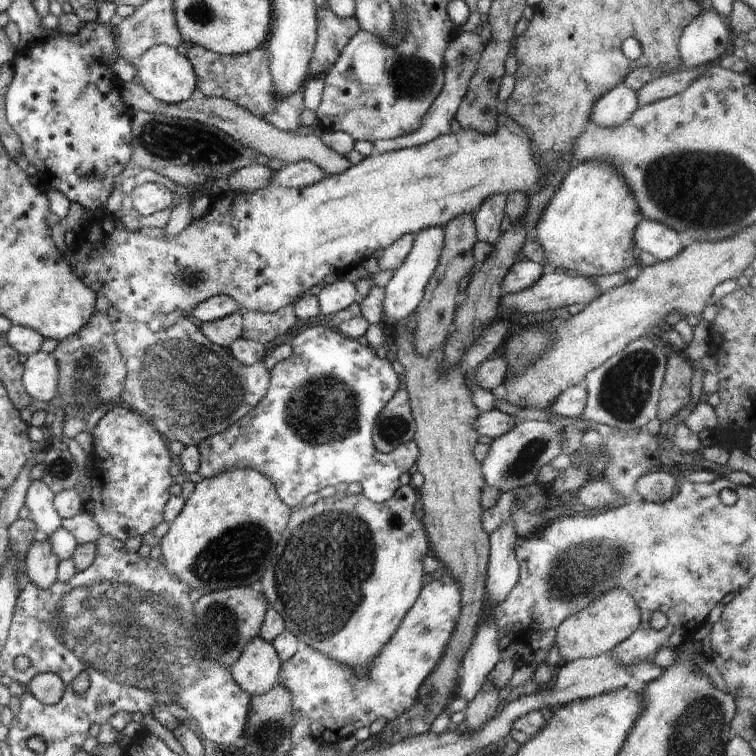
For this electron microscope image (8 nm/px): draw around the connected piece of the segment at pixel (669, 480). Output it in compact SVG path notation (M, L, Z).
M661 469L647 472L637 480L636 496L648 502L663 503L679 489L677 478Z

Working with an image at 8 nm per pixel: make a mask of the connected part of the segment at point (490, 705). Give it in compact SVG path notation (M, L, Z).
M488 680L480 687L480 692L468 702L465 719L470 731L479 731L496 714L496 708L501 702L498 699L499 690Z

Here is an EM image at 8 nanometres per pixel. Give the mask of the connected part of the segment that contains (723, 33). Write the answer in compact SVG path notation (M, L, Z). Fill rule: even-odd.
M714 8L703 10L687 27L679 38L679 53L683 68L703 68L720 60L722 54L730 53L735 45L730 39L731 28L726 27L724 19Z

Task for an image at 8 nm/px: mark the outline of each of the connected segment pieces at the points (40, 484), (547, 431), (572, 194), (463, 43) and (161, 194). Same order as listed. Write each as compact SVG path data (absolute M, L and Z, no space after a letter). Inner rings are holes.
M40 478L31 481L25 494L25 506L29 508L28 518L37 526L40 536L49 536L60 527L59 514L53 505L55 494Z
M523 420L516 421L515 425L502 436L494 439L490 445L488 456L481 464L482 474L485 484L499 488L501 492L511 491L520 487L526 487L536 482L539 470L547 465L553 458L562 453L563 444L561 443L562 428L558 424L550 421Z
M592 159L579 163L565 174L545 206L535 226L535 233L551 269L577 270L584 277L596 277L602 274L624 273L628 267L640 264L633 240L635 228L643 218L627 180L617 168L606 159Z
M472 31L471 33L460 33L449 42L448 48L445 52L445 83L442 87L441 93L436 97L432 106L425 112L421 120L420 128L413 132L402 134L395 139L378 139L374 144L374 153L385 153L388 151L397 151L400 149L417 147L431 140L437 136L447 135L449 133L449 122L455 118L456 111L467 93L472 75L476 72L478 62L485 55L489 45L481 39L481 36Z
M144 183L131 192L133 208L140 217L147 217L156 211L170 208L174 197L170 189L160 183Z

